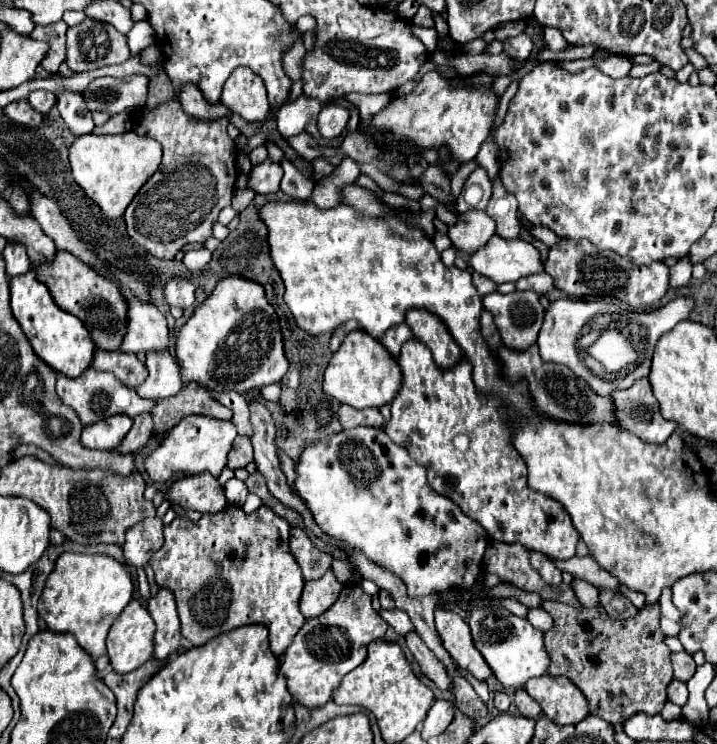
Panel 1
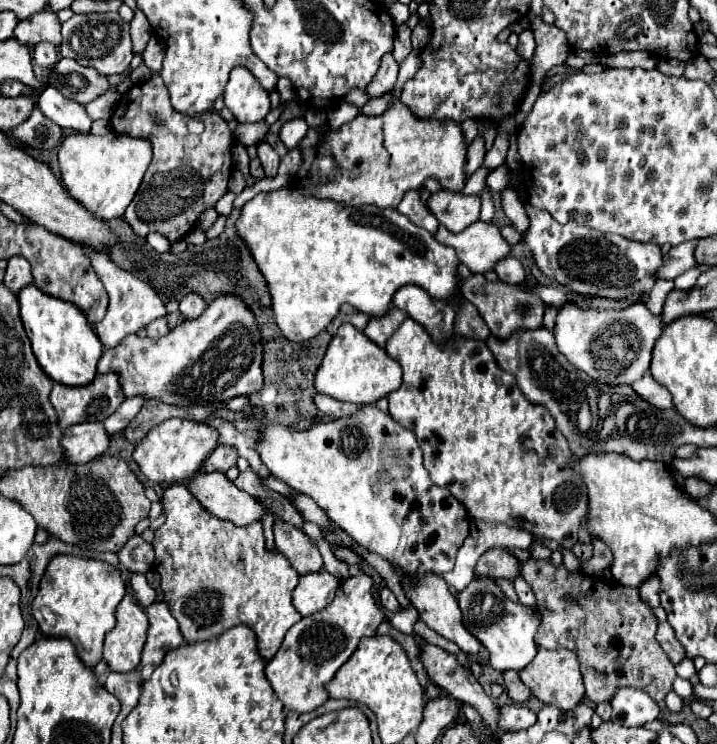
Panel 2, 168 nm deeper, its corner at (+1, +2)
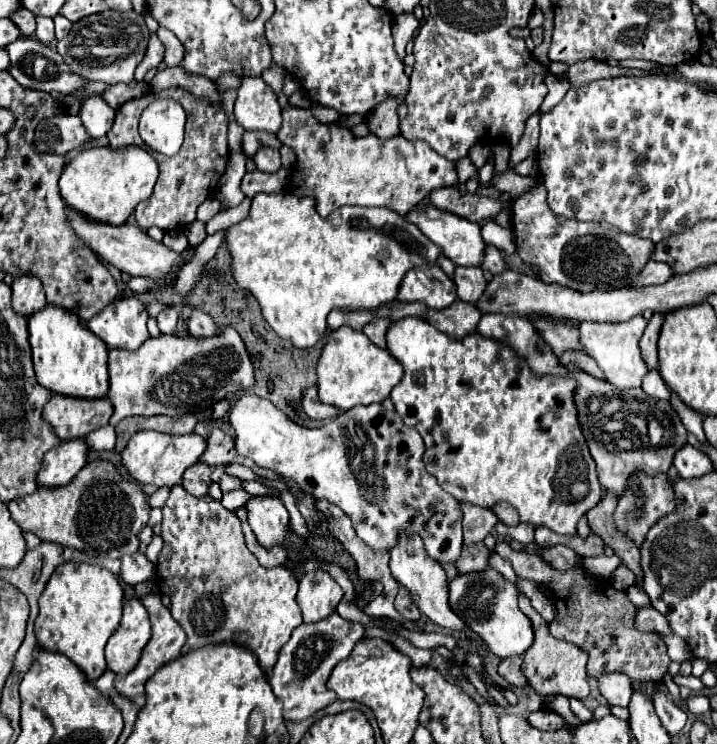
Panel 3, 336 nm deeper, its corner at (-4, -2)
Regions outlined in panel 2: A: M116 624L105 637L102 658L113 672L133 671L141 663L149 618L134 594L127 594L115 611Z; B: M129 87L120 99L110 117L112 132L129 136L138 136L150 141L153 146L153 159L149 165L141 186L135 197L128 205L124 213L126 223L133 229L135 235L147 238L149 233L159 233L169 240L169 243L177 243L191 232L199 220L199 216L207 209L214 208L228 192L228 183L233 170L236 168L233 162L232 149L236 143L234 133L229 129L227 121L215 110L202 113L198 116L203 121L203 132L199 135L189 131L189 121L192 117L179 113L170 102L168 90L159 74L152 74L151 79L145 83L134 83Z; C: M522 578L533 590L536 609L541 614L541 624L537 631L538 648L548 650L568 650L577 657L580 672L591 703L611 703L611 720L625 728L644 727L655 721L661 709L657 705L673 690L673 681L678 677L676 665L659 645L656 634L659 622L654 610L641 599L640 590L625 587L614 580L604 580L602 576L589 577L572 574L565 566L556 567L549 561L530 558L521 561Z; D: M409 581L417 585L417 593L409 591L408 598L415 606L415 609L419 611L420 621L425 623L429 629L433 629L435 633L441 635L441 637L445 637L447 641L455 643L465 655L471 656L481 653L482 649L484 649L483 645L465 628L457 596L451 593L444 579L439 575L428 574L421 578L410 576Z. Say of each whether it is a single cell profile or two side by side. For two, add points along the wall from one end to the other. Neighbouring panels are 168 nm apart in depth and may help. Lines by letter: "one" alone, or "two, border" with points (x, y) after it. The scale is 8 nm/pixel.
A: one
B: one
C: two, border (611, 702), (611, 699), (622, 687), (628, 686), (645, 691), (657, 703)
D: one

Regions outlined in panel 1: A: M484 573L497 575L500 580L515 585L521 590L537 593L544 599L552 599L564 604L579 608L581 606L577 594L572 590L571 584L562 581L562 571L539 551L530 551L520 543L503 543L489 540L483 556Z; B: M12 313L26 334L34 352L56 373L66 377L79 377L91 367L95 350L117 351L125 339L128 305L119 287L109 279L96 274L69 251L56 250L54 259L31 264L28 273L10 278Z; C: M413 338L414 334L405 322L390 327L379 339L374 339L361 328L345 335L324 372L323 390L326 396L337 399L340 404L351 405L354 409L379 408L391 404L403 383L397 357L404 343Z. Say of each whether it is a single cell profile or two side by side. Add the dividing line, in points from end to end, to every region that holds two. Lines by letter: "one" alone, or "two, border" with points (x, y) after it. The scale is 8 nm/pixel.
A: two, border (530, 551), (530, 565), (548, 583), (556, 585), (562, 582)
B: two, border (32, 269), (53, 300), (81, 321), (96, 348)
C: two, border (379, 339), (379, 342), (396, 358)

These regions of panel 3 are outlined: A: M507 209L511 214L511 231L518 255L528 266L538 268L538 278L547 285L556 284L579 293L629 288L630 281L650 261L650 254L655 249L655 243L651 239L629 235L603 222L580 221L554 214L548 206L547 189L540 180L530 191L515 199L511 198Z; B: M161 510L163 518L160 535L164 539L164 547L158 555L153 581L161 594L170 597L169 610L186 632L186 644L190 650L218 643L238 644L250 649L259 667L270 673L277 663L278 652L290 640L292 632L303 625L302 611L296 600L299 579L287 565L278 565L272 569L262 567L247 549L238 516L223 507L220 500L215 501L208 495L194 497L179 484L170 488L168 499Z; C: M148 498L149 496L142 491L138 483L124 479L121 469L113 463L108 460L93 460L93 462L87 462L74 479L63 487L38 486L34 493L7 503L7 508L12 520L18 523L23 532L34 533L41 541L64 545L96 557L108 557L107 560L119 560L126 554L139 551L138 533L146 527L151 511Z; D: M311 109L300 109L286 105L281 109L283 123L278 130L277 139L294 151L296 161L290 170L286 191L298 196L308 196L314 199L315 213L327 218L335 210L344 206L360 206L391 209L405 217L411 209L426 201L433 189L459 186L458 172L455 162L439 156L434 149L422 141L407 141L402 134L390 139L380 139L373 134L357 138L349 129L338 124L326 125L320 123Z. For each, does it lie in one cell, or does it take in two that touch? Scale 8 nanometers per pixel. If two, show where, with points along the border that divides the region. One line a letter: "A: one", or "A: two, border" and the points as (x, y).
A: one
B: one
C: one
D: one

